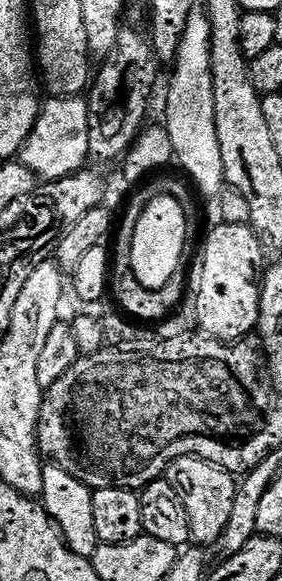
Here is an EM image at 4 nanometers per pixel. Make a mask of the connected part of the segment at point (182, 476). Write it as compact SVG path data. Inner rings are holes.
M188 455L176 459L166 469L163 478L172 485L175 493L179 493L187 509L187 517L191 521L192 542L197 545L220 544L223 529L227 525L227 520L231 518L231 508L235 506L238 480L234 472L223 469L206 459Z

